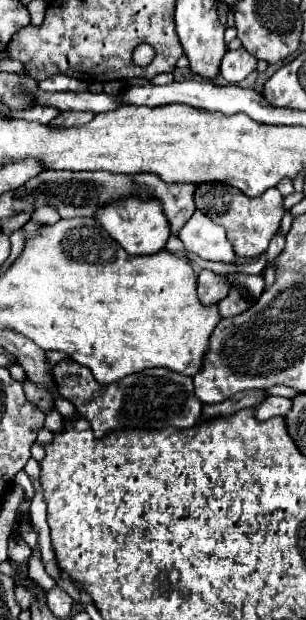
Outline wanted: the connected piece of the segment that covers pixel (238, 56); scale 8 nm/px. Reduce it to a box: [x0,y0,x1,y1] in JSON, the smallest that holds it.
[221,48,257,84]

